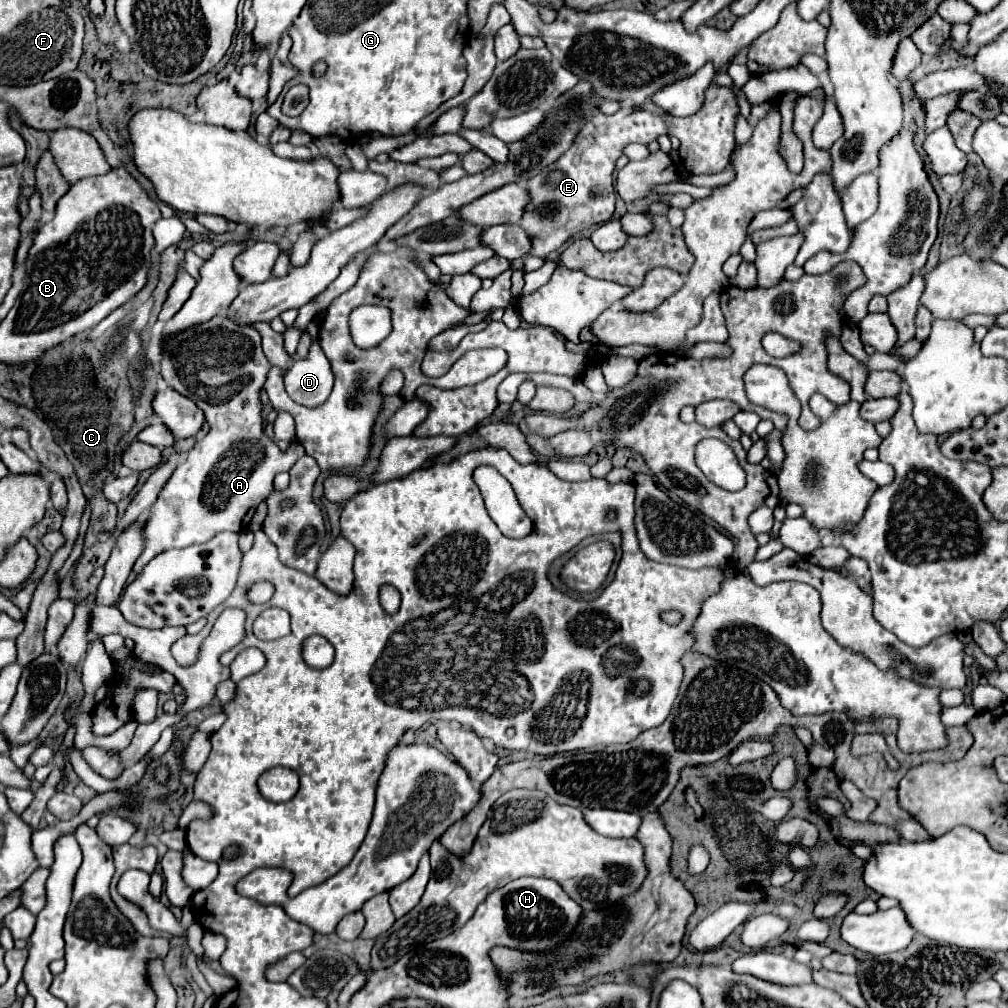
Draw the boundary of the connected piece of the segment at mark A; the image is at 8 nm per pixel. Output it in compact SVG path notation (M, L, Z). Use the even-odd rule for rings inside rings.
M225 323L223 327L205 331L199 327L187 329L173 339L167 341L167 351L163 353L161 361L161 373L163 379L181 395L193 399L207 415L207 423L213 427L199 445L195 445L187 453L187 461L175 467L175 473L171 475L171 481L163 487L163 493L159 493L155 505L151 507L145 527L143 527L143 553L133 565L133 571L139 575L143 567L159 553L175 547L189 547L203 541L209 541L221 531L241 533L249 525L249 517L255 513L255 507L267 499L267 495L273 489L273 477L281 471L289 471L297 459L305 455L305 449L301 443L293 441L287 451L281 451L273 439L267 437L263 429L263 417L261 417L261 389L267 379L267 373L271 369L271 363L261 351L261 337L255 327L241 327L235 323ZM203 363L221 363L221 369L217 367L205 367Z

